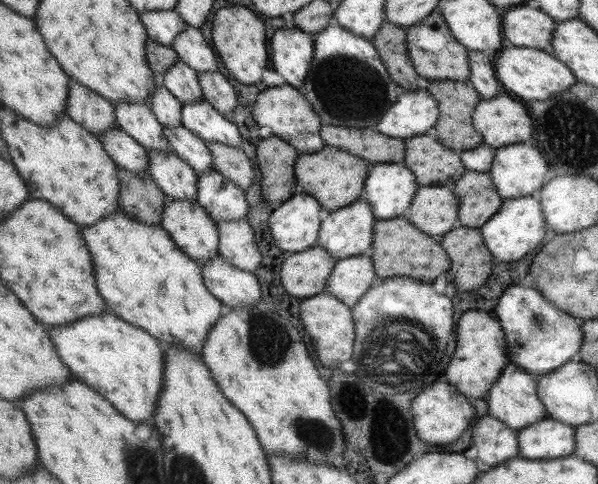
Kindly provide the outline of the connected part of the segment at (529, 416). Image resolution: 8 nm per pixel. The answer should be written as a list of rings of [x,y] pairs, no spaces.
[[[507,362],[501,369],[499,377],[495,379],[491,389],[487,391],[487,411],[495,419],[503,422],[507,427],[518,431],[526,425],[535,423],[547,417],[543,404],[536,396],[535,377],[524,372],[519,366]]]

